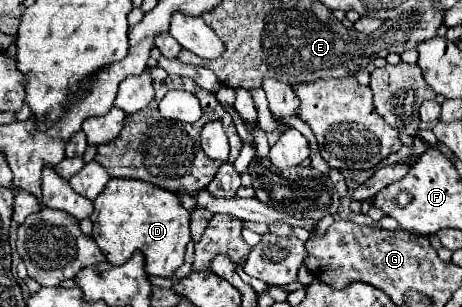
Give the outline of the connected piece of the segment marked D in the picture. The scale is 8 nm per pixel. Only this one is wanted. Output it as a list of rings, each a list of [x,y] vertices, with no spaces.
[[[111,178],[105,186],[105,190],[95,200],[95,212],[91,214],[93,222],[93,240],[101,248],[101,252],[107,256],[111,264],[125,264],[135,250],[141,250],[145,254],[145,270],[151,276],[173,276],[173,272],[183,264],[185,258],[185,246],[191,240],[189,236],[189,212],[181,206],[181,200],[175,192],[169,192],[165,188],[147,184],[143,180],[133,178]]]

